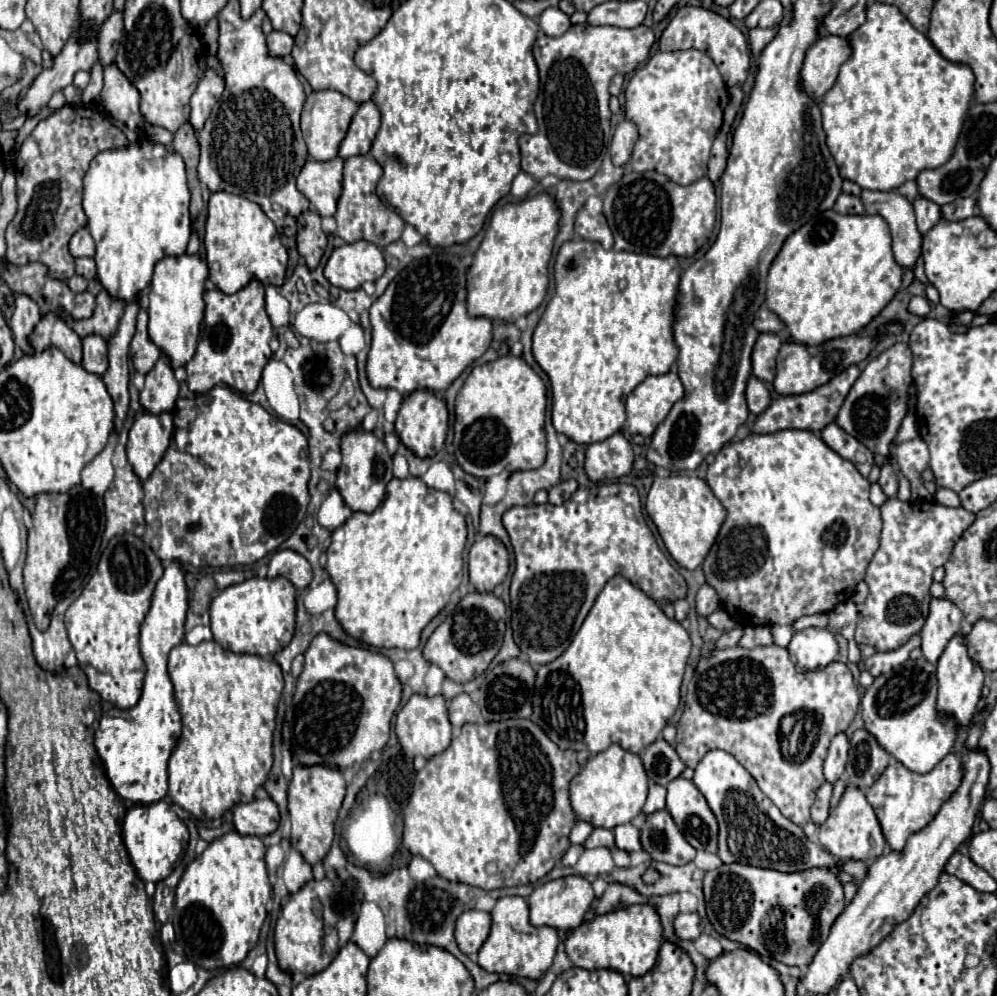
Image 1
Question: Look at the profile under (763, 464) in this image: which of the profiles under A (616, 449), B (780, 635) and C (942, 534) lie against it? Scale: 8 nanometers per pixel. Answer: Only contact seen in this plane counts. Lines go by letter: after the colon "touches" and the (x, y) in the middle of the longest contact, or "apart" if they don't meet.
A: apart
B: touches (780, 624)
C: touches (879, 543)

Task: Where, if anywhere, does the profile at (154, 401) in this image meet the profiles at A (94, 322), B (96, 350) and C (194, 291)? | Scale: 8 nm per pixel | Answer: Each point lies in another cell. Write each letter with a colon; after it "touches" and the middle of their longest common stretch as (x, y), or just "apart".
A: apart
B: apart
C: touches (169, 362)

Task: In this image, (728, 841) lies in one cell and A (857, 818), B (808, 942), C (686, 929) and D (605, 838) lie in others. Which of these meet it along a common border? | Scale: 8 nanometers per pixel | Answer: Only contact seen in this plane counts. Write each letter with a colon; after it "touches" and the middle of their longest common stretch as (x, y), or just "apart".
A: touches (825, 849)
B: touches (776, 868)
C: apart
D: apart

